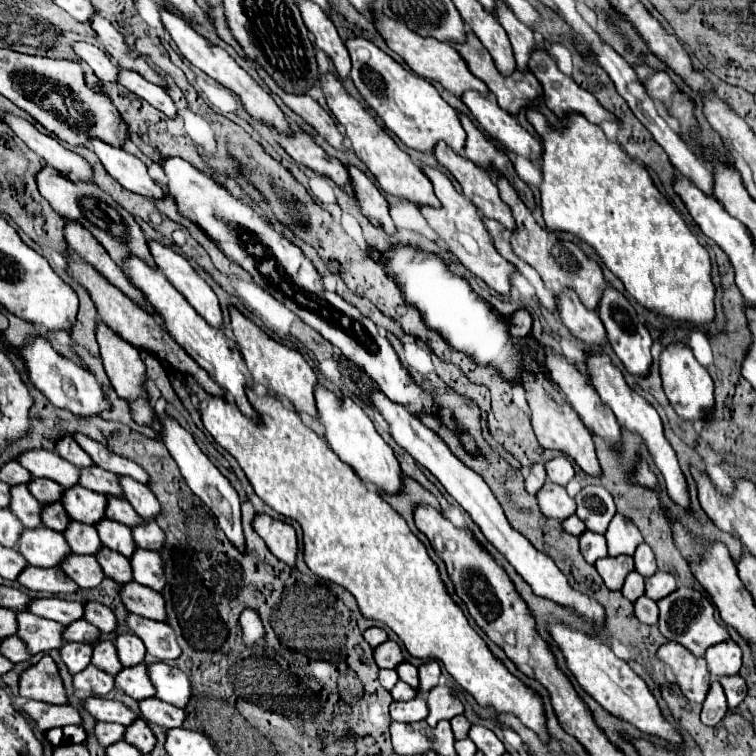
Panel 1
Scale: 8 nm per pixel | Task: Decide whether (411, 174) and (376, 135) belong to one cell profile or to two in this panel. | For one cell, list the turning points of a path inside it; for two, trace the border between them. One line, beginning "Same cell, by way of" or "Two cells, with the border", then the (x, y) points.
Same cell, by way of (387, 160)

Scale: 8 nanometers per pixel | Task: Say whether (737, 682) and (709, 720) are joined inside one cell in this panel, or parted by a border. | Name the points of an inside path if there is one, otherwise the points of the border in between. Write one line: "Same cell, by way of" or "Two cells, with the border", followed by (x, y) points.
Two cells, with the border (719, 679), (720, 684), (722, 685), (722, 688), (724, 689), (727, 698), (729, 714)

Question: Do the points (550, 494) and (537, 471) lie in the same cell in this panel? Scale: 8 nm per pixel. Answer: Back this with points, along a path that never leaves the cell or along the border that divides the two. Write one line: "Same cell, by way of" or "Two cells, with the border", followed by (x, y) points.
Two cells, with the border (535, 495), (537, 495), (538, 490), (541, 490), (542, 486), (545, 484), (545, 481), (547, 481)

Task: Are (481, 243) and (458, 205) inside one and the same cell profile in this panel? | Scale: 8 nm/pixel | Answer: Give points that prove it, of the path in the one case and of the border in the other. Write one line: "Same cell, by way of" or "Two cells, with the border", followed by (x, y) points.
Same cell, by way of (471, 223)

